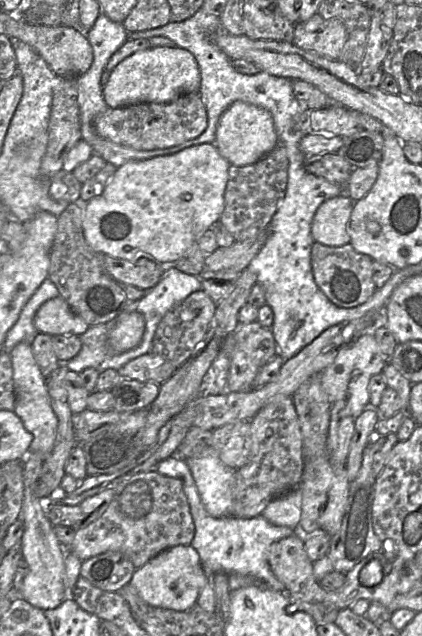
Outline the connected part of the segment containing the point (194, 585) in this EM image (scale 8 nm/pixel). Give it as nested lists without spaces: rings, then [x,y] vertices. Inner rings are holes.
[[[177,545],[160,552],[136,569],[129,584],[149,606],[185,612],[196,604],[205,585],[205,571],[195,548],[191,545]]]

